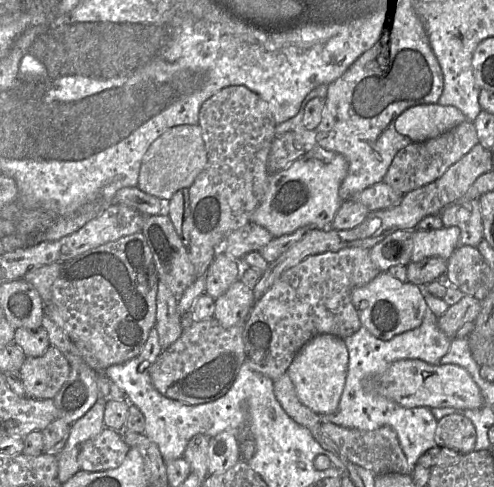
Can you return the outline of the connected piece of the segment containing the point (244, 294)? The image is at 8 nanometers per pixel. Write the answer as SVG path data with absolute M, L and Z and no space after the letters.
M237 280L214 301L213 319L222 327L231 328L246 323L256 299L253 290Z

